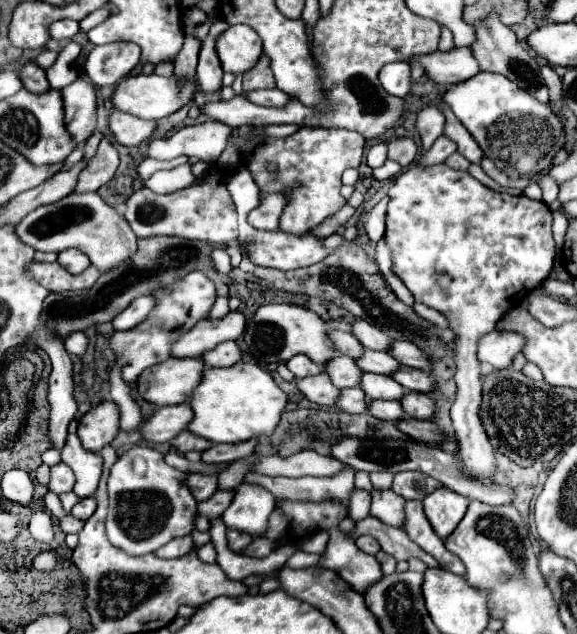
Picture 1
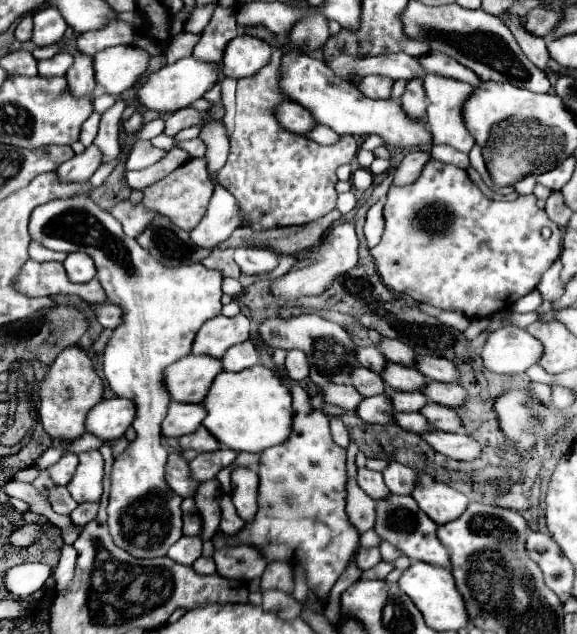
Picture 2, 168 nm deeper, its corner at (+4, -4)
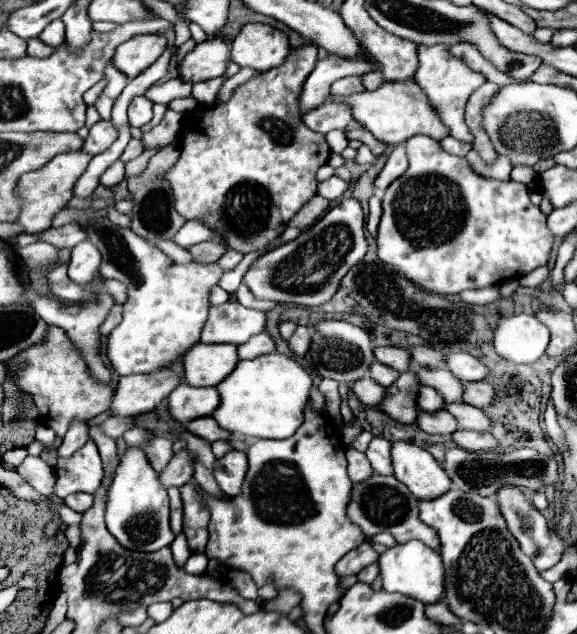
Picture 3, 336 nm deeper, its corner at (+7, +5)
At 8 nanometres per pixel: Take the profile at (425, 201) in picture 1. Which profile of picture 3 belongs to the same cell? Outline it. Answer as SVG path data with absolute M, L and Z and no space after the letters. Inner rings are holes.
M416 135L416 137L410 137L406 141L406 151L408 151L408 161L410 161L410 167L408 171L398 177L384 193L384 199L382 199L382 219L380 219L380 225L378 225L378 235L376 235L376 243L378 243L378 257L380 261L396 267L402 275L406 275L414 285L418 285L420 289L426 289L430 293L438 293L438 295L456 295L464 289L480 289L480 287L490 287L490 285L498 285L498 283L504 283L508 279L520 279L522 275L530 273L532 269L540 267L540 265L546 265L548 259L550 259L550 253L552 253L552 247L554 247L554 237L552 233L548 233L548 227L546 227L546 215L540 211L540 207L532 205L530 201L530 195L528 195L528 189L526 185L522 183L514 183L514 181L496 181L496 179L486 179L486 177L480 177L476 175L468 161L464 157L454 157L454 155L448 155L440 143L432 137L426 137L426 135Z

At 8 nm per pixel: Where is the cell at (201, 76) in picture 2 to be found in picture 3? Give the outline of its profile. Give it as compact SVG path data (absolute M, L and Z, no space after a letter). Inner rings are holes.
M214 37L198 43L178 65L178 77L184 83L200 83L222 77L230 63L230 51L224 37Z

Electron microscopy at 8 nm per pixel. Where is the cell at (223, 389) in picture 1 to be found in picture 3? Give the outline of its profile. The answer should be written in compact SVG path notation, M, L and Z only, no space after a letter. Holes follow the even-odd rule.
M268 353L252 361L238 361L236 369L216 385L220 405L212 417L232 435L246 439L288 439L304 421L302 409L308 401L310 387L310 375L286 355Z

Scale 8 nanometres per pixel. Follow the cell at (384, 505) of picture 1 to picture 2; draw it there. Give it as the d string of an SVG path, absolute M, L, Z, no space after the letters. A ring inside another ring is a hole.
M359 468L357 470L357 484L361 486L361 490L365 490L373 500L379 498L387 498L387 486L383 482L383 474L381 472L373 472L369 468Z

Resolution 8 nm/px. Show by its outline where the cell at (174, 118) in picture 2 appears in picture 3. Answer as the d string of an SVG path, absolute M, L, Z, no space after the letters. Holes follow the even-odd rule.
M168 109L166 115L164 115L164 119L154 129L150 129L148 133L144 133L142 141L144 141L146 147L152 147L152 145L164 147L168 143L174 143L180 127L182 127L182 115L176 113L176 111L172 111L172 109Z

